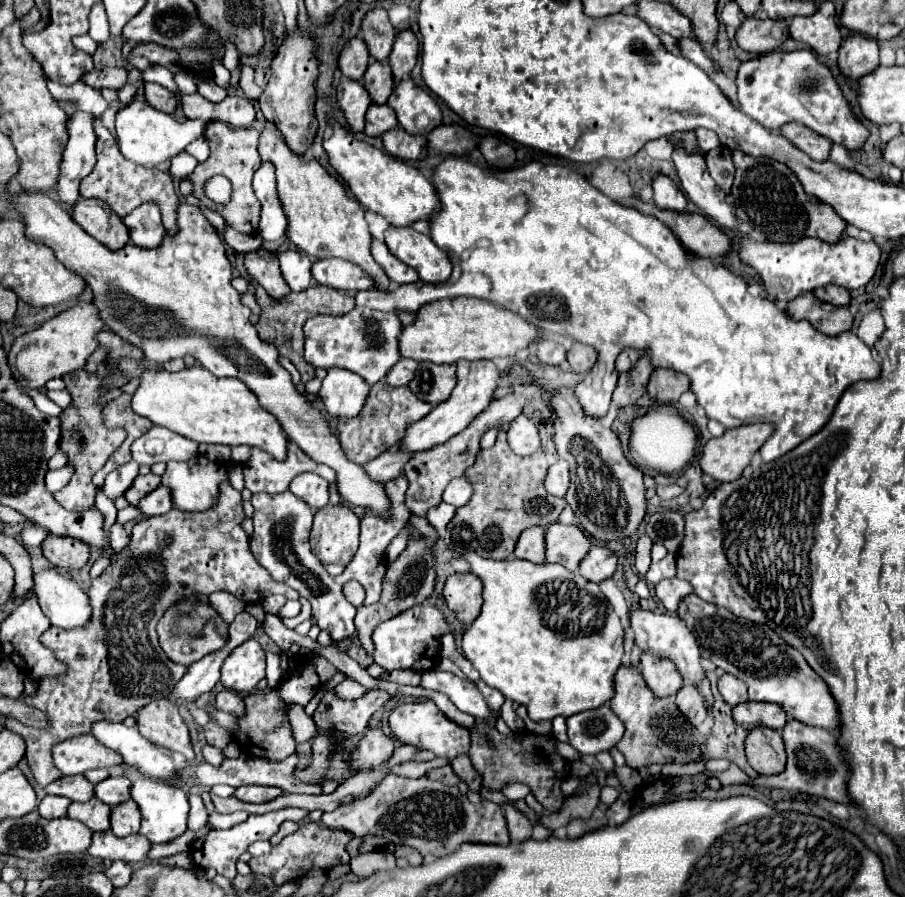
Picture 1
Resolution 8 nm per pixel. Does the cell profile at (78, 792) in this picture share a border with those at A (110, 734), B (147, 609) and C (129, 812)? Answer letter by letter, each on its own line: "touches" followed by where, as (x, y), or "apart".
A: apart
B: touches (53, 781)
C: apart

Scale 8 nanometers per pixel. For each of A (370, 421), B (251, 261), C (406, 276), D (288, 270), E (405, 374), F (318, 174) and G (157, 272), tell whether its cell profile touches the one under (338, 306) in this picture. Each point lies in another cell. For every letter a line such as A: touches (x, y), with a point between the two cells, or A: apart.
A: apart
B: touches (268, 293)
C: apart
D: touches (303, 290)
E: apart
F: apart
G: touches (263, 340)

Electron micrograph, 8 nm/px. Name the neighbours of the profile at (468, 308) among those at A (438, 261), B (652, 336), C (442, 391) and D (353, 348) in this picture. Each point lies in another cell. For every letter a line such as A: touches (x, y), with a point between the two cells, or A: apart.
A: apart
B: touches (487, 301)
C: touches (437, 363)
D: touches (398, 342)

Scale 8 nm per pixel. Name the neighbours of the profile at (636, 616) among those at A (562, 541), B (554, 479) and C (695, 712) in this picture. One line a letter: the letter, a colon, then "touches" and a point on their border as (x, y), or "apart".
A: apart
B: apart
C: touches (691, 684)

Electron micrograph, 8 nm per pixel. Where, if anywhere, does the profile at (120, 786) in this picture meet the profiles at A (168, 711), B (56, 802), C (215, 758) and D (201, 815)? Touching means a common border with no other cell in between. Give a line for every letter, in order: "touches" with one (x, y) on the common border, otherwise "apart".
A: apart
B: apart
C: apart
D: apart

